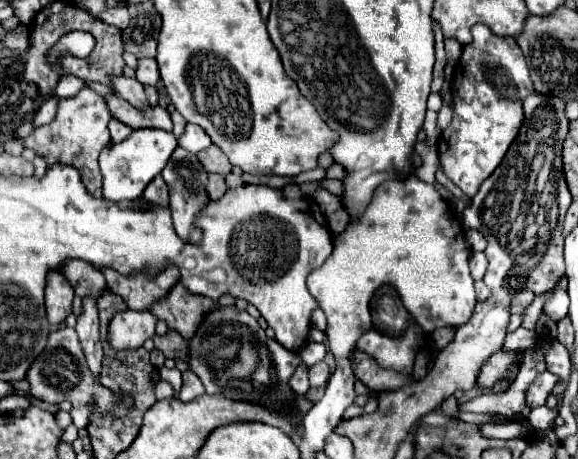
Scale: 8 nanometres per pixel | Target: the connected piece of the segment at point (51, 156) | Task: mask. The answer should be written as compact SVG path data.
M82 89L78 95L60 99L56 117L52 123L34 129L26 139L24 145L28 149L34 149L36 155L44 157L46 163L66 163L72 165L80 171L82 181L94 197L102 197L102 175L98 169L98 155L100 151L110 143L110 131L108 131L108 121L112 119L106 101L96 95L92 89Z

